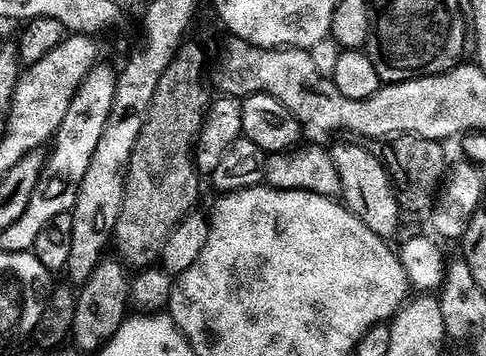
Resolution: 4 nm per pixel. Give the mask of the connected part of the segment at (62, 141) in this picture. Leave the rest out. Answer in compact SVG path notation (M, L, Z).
M87 75L82 80L81 87L75 91L62 125L56 133L55 142L57 142L57 146L53 149L53 157L51 153L51 156L46 160L45 169L41 172L39 183L31 195L31 203L27 207L27 211L23 211L25 221L29 221L29 217L33 217L33 221L37 221L37 225L33 225L33 229L43 231L43 227L47 227L47 223L51 223L51 219L64 213L72 213L77 205L77 193L81 190L83 175L87 175L87 167L91 167L95 147L99 147L103 127L107 127L107 119L111 115L111 103L115 99L117 79L118 77L91 77Z

